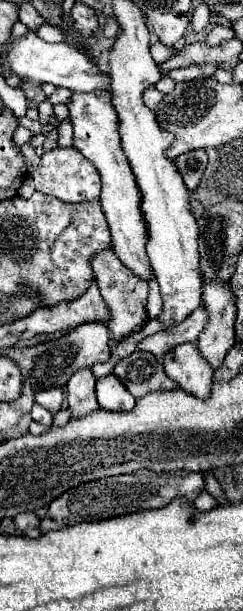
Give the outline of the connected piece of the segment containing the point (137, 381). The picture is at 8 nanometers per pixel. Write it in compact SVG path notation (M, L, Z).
M136 351L126 359L118 361L112 373L118 375L118 379L136 399L150 391L176 389L176 381L168 379L168 375L164 373L162 359L158 359L152 353Z

